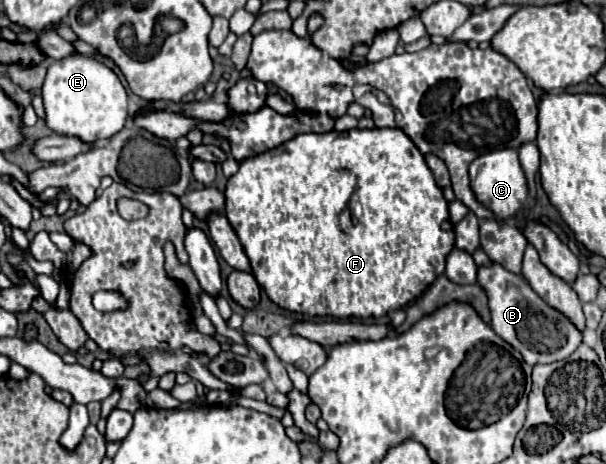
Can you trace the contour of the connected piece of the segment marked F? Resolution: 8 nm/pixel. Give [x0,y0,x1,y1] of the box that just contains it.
[224,129,454,317]

